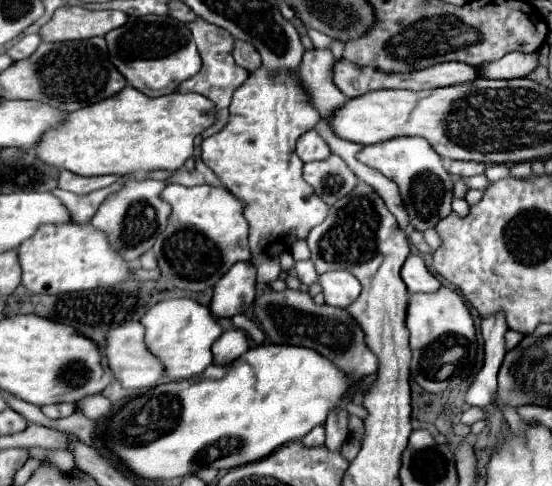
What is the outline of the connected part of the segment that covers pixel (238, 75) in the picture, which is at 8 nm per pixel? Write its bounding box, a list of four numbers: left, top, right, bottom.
[177,18,249,138]

